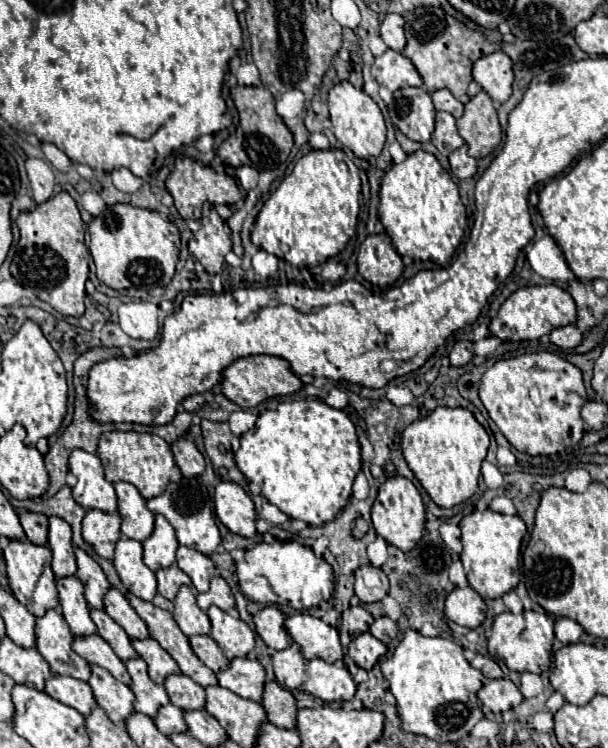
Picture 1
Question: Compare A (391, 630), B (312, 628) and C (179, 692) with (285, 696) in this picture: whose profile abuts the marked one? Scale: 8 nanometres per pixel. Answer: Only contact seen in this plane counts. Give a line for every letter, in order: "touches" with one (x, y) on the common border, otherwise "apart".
A: apart
B: apart
C: apart

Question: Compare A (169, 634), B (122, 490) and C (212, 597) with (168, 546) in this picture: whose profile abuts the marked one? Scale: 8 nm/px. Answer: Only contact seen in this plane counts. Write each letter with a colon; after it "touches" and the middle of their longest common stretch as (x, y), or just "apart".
A: apart
B: touches (152, 530)
C: apart

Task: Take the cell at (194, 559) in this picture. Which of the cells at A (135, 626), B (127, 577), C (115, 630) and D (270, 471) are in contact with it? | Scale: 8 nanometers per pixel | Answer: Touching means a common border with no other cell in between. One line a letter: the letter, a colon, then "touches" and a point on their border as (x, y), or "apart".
A: apart
B: apart
C: apart
D: apart

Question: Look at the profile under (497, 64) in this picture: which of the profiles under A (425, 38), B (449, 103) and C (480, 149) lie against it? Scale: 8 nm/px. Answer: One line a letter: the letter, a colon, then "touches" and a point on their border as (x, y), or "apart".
A: touches (478, 59)
B: apart
C: touches (490, 97)

